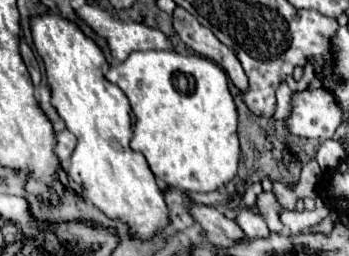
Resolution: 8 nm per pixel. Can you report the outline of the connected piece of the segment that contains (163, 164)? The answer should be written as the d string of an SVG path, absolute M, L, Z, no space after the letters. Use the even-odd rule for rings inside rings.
M136 51L126 61L112 65L106 79L118 85L130 101L136 117L130 147L140 151L156 179L180 191L212 193L234 179L240 161L240 145L236 135L238 113L228 91L226 73L210 59L198 55L178 55L174 51Z

